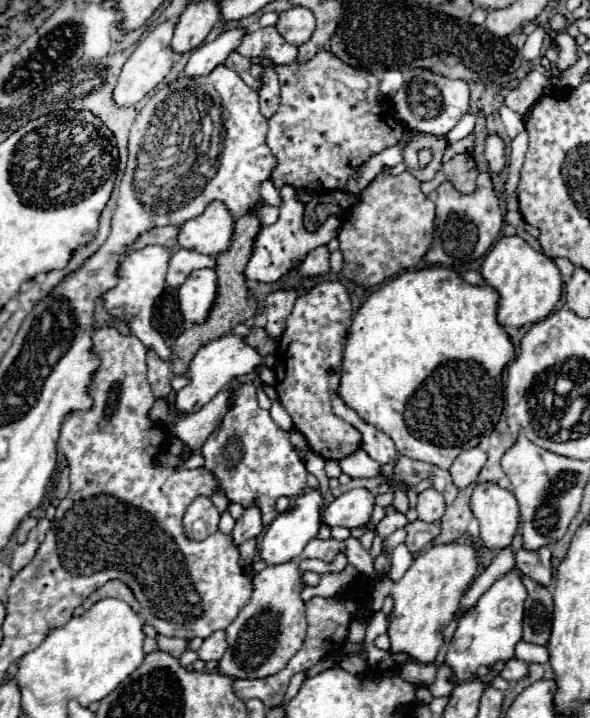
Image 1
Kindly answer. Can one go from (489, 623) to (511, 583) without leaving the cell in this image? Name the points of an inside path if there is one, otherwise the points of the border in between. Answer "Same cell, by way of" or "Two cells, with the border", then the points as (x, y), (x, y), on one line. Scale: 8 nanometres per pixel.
Same cell, by way of (488, 614)

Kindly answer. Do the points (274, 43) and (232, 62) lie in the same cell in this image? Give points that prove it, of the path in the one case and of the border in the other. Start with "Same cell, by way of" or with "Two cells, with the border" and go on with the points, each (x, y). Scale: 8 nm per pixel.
Two cells, with the border (235, 51), (237, 51), (237, 53), (240, 53), (242, 56), (248, 57), (251, 60)

